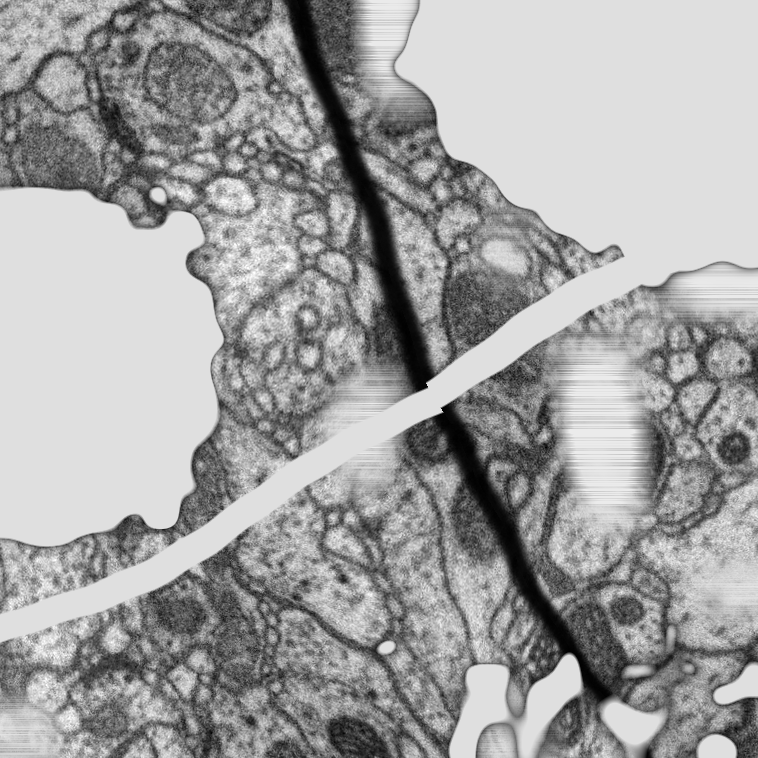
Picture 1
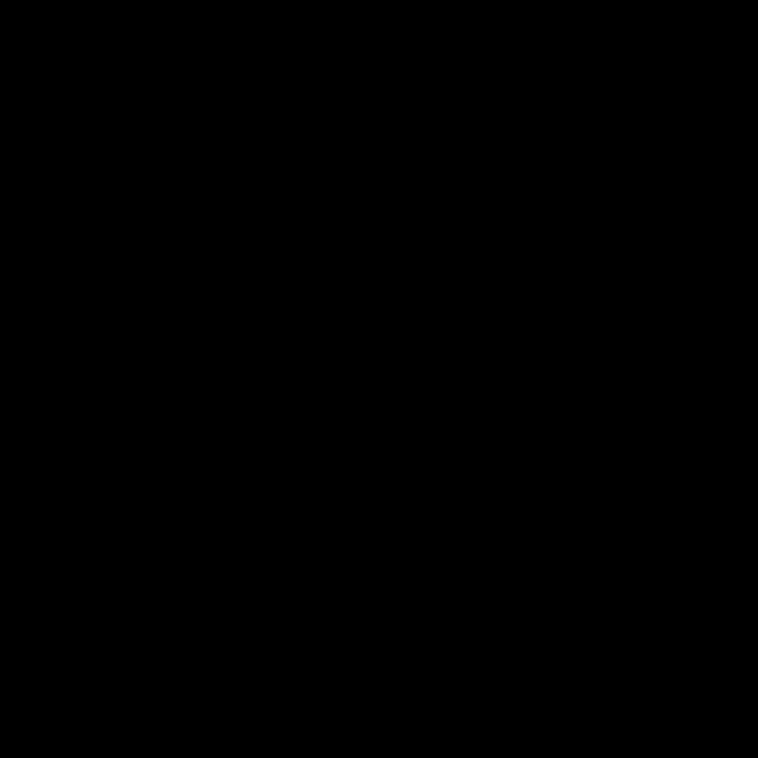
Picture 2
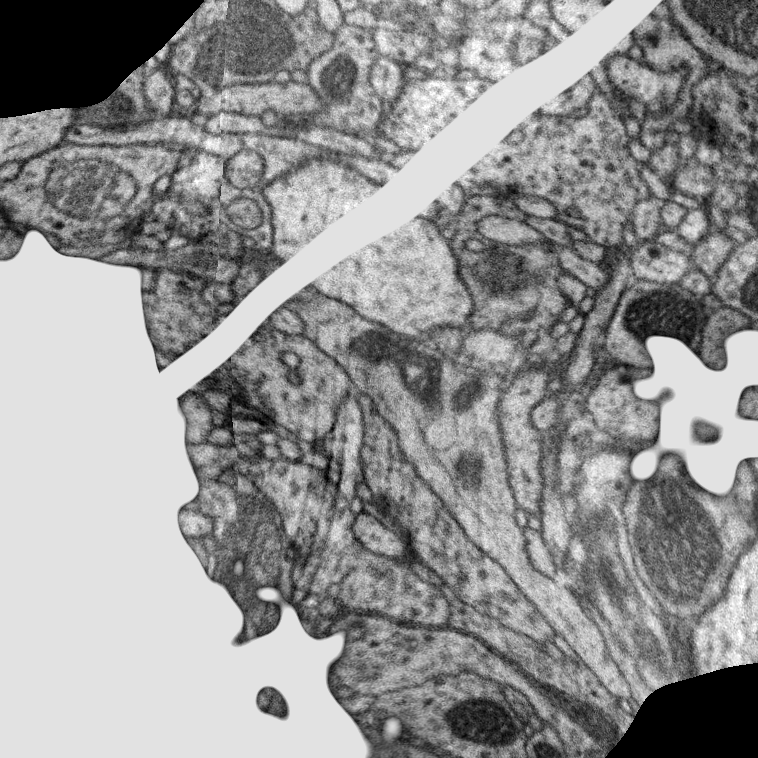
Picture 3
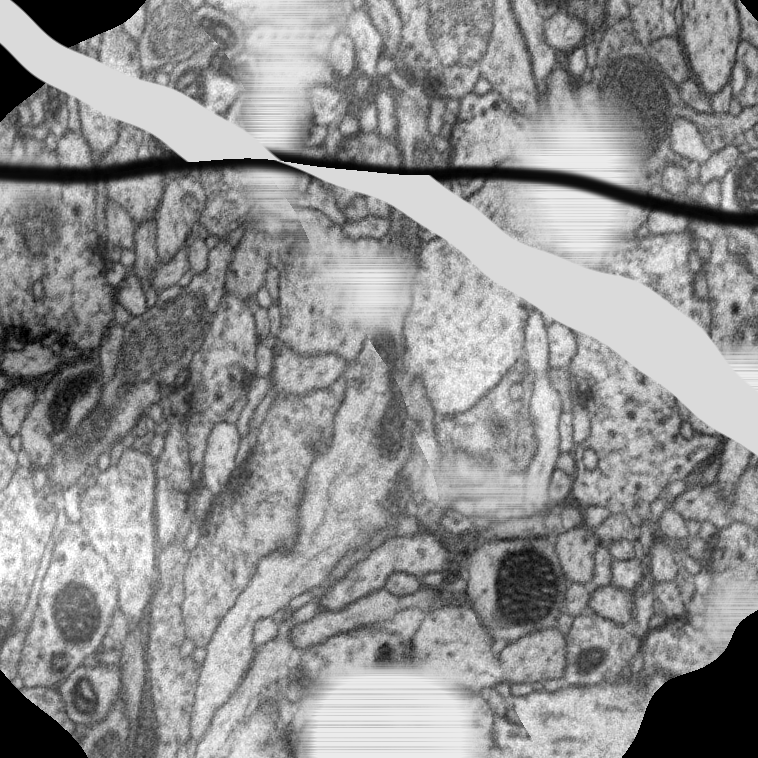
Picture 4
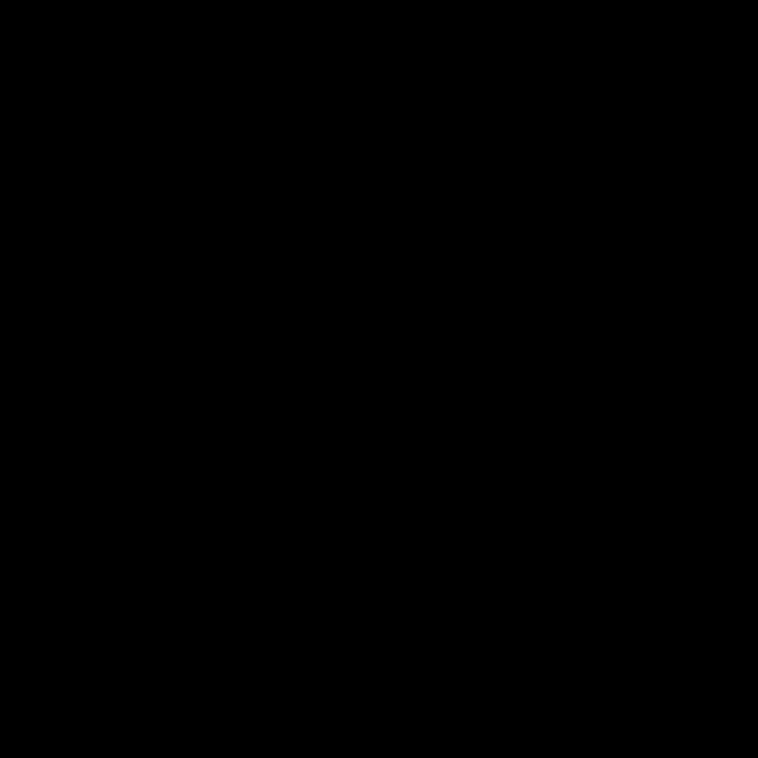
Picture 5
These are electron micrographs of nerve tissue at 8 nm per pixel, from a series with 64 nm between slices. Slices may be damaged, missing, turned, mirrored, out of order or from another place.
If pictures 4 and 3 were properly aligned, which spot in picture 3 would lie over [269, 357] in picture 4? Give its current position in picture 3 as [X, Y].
[319, 453]

